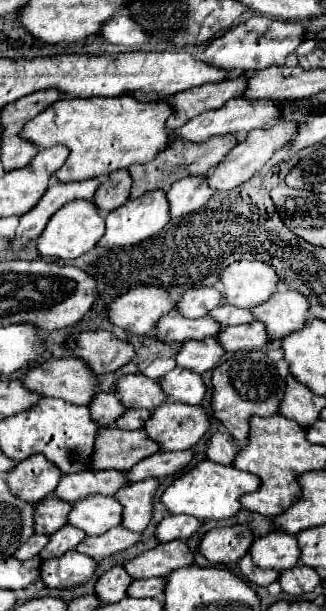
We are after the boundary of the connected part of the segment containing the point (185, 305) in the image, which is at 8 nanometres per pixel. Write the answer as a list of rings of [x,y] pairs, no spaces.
[[[199,287],[199,289],[189,289],[175,305],[177,313],[183,317],[205,317],[207,311],[211,311],[213,307],[221,305],[221,293],[213,287]]]

